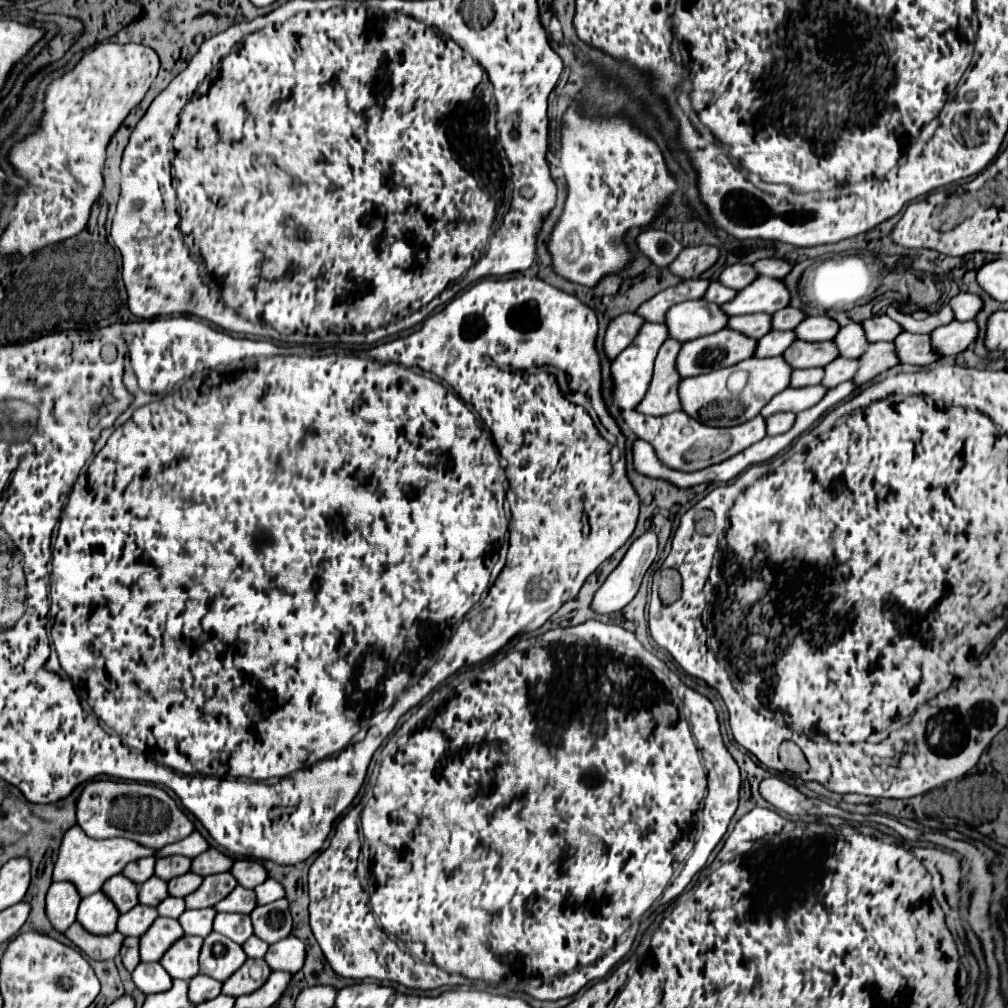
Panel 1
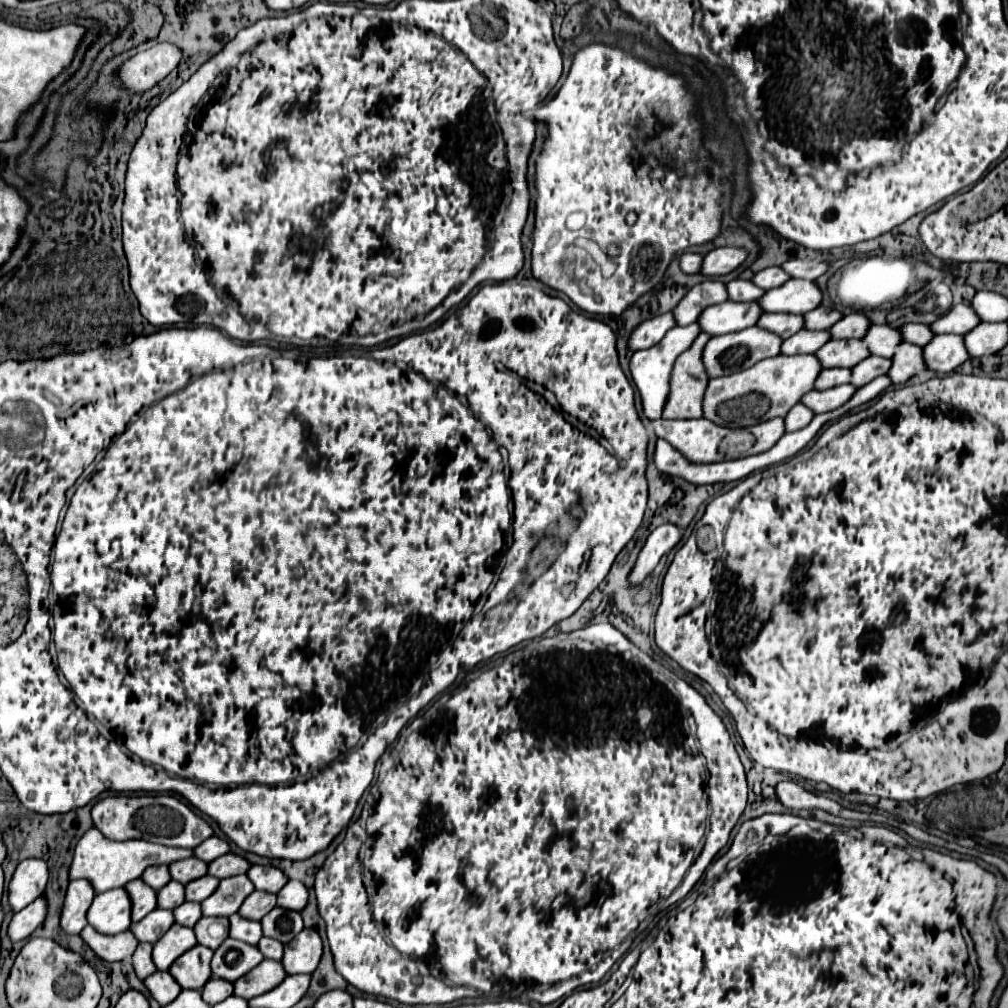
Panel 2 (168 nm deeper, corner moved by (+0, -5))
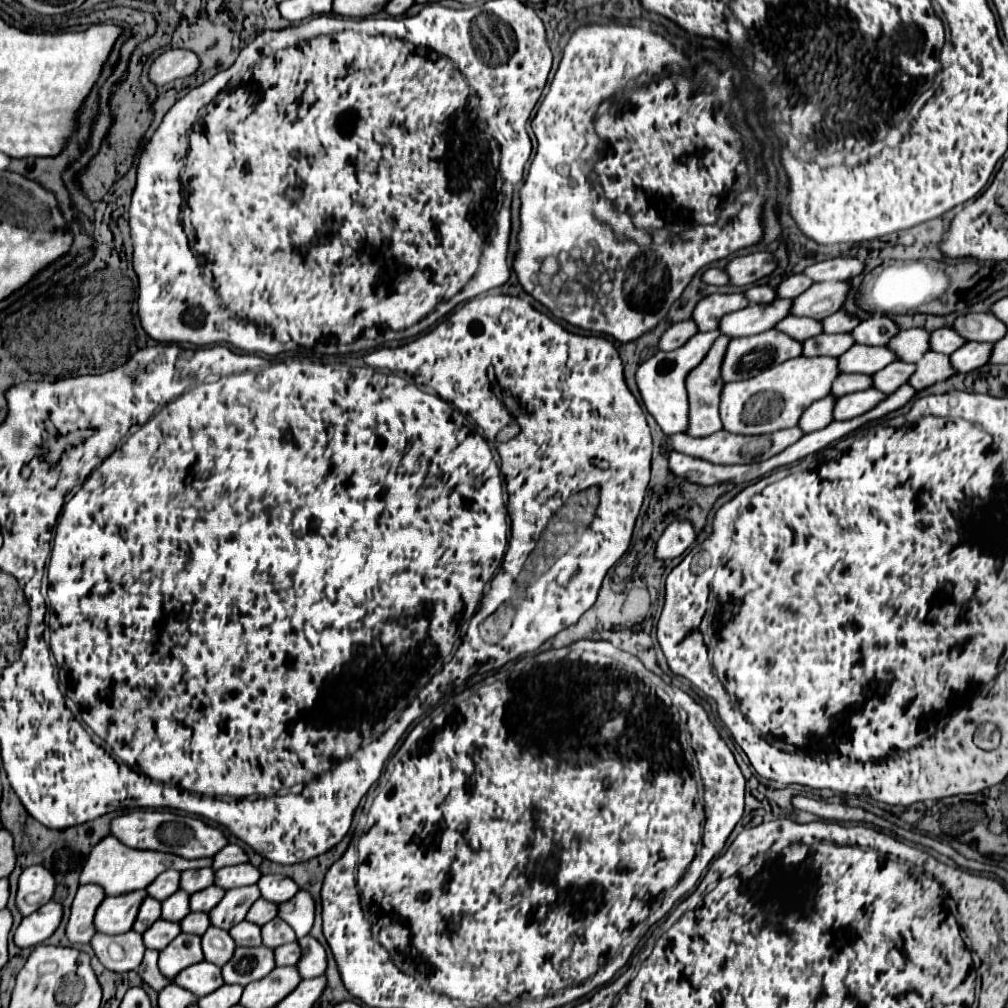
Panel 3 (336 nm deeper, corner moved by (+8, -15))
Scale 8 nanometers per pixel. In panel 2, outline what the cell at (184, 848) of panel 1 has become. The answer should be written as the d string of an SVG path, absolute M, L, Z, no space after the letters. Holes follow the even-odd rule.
M211 837L211 839L203 841L201 847L195 847L195 857L199 857L199 859L211 863L213 859L217 859L217 857L229 853L229 849L231 849L231 847L229 847L229 843L227 843L225 839Z

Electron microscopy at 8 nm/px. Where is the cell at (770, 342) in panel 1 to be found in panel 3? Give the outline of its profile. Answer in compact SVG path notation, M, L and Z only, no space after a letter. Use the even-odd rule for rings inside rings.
M841 333L841 335L815 335L807 341L803 341L803 351L801 355L807 357L815 357L815 355L827 355L827 357L839 357L843 355L851 345L853 345L853 337L849 333Z

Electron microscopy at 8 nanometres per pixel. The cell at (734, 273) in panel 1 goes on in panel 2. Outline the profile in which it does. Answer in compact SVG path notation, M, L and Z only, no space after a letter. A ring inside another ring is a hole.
M769 267L769 269L763 269L759 271L753 281L755 285L763 287L763 289L773 289L773 287L781 287L787 279L791 279L781 267Z

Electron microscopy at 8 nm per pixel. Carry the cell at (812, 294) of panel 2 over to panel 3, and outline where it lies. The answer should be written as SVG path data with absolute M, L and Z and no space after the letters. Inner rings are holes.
M827 281L827 283L813 283L807 291L793 299L791 315L797 317L811 317L811 319L825 319L841 309L849 283L847 281Z

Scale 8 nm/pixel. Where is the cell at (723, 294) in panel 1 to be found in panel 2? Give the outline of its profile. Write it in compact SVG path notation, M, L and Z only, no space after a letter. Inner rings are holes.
M735 279L735 281L727 283L727 291L729 291L731 301L757 301L759 297L765 295L765 289L757 287L753 281L745 281L745 279Z

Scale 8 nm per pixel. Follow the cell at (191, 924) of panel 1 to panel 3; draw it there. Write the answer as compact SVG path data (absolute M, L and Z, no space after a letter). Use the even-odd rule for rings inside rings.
M209 927L203 935L201 935L201 947L203 947L203 955L205 961L215 963L215 965L223 965L231 959L235 943L231 939L231 935L225 929L217 929L217 927Z

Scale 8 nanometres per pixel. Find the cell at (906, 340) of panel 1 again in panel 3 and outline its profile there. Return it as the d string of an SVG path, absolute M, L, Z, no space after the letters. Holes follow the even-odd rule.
M967 341L963 347L959 347L959 351L953 351L949 355L951 367L955 367L957 373L969 373L985 365L989 359L989 353L991 353L991 343Z

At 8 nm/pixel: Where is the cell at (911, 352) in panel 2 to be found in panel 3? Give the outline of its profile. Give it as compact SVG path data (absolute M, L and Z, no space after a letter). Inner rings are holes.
M929 351L917 361L917 369L915 369L915 373L911 375L911 379L907 383L911 387L915 387L917 391L921 391L921 389L925 389L933 383L945 381L951 375L955 375L955 371L949 365L949 357Z

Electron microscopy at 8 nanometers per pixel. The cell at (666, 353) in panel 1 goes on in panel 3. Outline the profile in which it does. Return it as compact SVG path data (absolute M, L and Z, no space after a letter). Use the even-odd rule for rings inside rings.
M719 337L713 345L711 351L703 357L703 363L695 367L695 371L687 373L687 397L689 397L689 425L687 425L687 435L691 437L705 437L715 431L719 431L721 419L719 419L719 393L723 389L723 381L719 379L719 365L725 353L725 347L729 343L729 337Z

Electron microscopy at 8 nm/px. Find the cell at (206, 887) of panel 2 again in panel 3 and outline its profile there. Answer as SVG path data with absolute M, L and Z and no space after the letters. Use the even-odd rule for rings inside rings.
M211 885L211 887L207 887L207 889L191 895L189 907L191 907L191 911L211 911L221 901L223 895L225 895L225 891L221 887Z

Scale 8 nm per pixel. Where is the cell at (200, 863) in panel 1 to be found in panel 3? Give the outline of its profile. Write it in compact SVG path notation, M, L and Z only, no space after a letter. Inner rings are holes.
M241 863L241 865L217 869L215 885L223 887L223 889L235 889L235 887L243 887L243 885L255 885L259 881L259 877L261 877L259 869L255 869L249 863Z

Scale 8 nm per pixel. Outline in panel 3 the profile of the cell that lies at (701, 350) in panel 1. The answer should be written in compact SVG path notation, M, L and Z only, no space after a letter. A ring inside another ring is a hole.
M769 329L767 333L757 333L751 337L741 337L741 339L731 339L731 343L727 345L727 351L723 355L723 367L721 371L721 379L725 383L729 381L741 381L741 379L751 379L755 375L759 375L761 371L765 371L767 367L779 365L787 359L793 359L801 355L801 343L791 339L785 333L779 333L775 329Z

